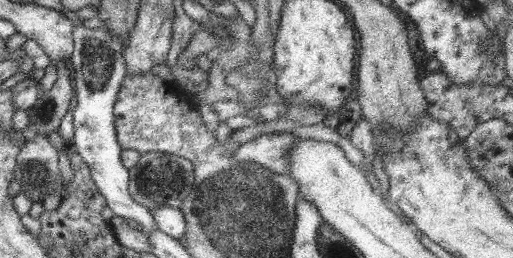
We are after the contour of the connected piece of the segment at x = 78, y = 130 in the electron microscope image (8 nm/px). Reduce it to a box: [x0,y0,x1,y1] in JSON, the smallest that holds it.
[72,25,158,235]

